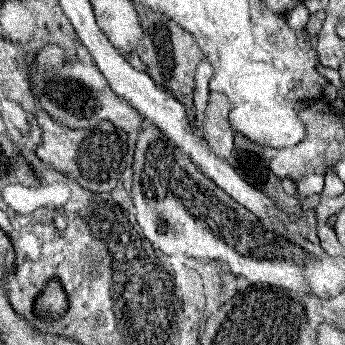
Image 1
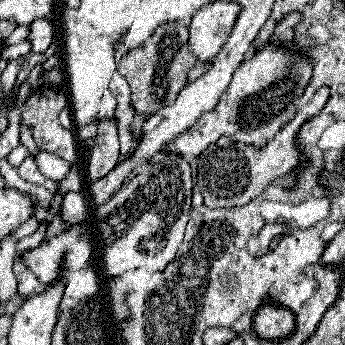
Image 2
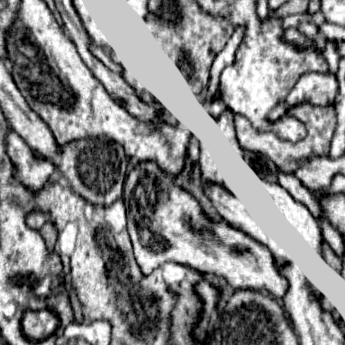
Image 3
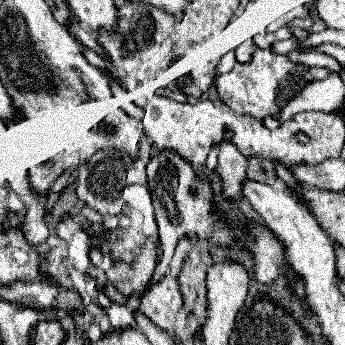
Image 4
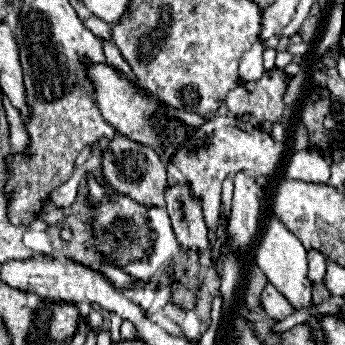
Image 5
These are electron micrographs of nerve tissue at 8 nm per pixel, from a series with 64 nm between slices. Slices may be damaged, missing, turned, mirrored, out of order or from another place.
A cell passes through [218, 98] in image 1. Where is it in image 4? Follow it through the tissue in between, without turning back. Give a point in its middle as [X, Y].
[232, 164]

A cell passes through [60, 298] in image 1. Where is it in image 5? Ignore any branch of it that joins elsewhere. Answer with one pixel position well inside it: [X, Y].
[66, 317]

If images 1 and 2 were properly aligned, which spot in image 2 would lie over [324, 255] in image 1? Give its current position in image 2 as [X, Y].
[44, 239]

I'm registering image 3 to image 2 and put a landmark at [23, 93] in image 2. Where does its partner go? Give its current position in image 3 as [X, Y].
[343, 103]

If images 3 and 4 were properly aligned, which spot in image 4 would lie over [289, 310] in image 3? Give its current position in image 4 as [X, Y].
[310, 303]

